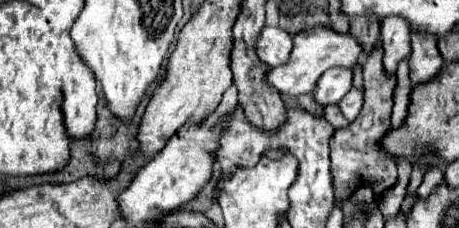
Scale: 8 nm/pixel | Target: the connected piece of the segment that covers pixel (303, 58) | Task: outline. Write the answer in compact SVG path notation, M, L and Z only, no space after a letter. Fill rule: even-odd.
M312 28L306 32L298 32L294 36L294 48L290 52L290 58L286 64L278 68L270 68L266 74L266 82L276 88L280 94L288 94L292 98L300 94L312 94L316 88L318 78L328 70L328 68L352 68L358 62L360 56L360 44L352 34L338 34L330 28Z

